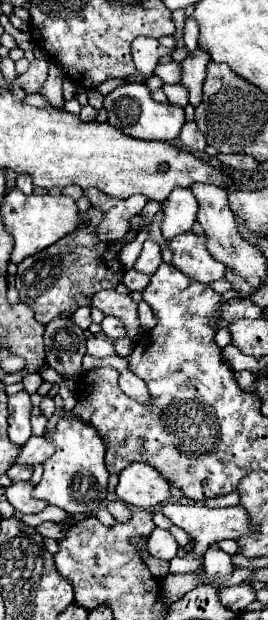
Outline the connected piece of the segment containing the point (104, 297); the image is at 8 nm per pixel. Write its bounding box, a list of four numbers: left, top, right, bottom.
[90,290,144,342]

